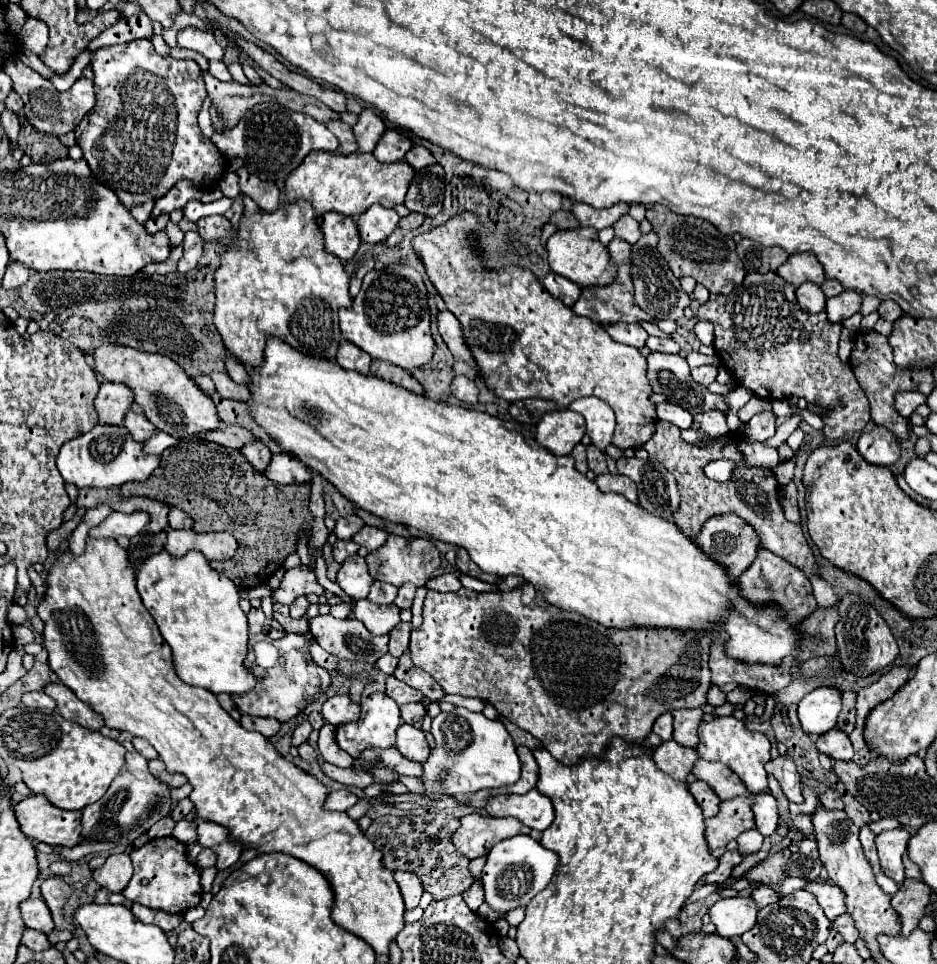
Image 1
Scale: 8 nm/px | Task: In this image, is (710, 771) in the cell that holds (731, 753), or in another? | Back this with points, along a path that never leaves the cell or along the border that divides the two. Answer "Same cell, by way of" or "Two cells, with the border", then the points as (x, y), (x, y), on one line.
Two cells, with the border (700, 759), (708, 760), (709, 762), (721, 762), (728, 766), (728, 768), (731, 768), (741, 778), (741, 781), (744, 781), (746, 788), (754, 796)

